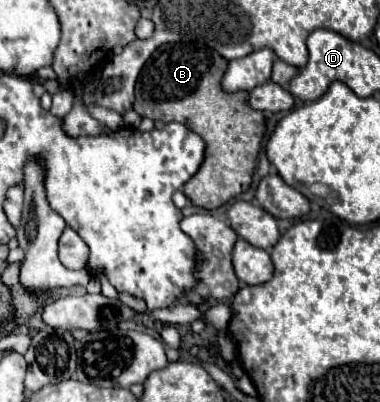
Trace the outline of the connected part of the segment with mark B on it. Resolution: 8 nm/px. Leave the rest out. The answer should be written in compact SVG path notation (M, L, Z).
M163 44L159 46L141 70L135 86L133 110L139 116L163 122L185 122L197 132L205 144L205 160L199 172L183 186L185 196L201 208L215 210L231 198L243 194L251 186L257 154L265 136L265 116L249 106L249 94L227 94L221 88L221 78L227 70L227 60L201 44Z

